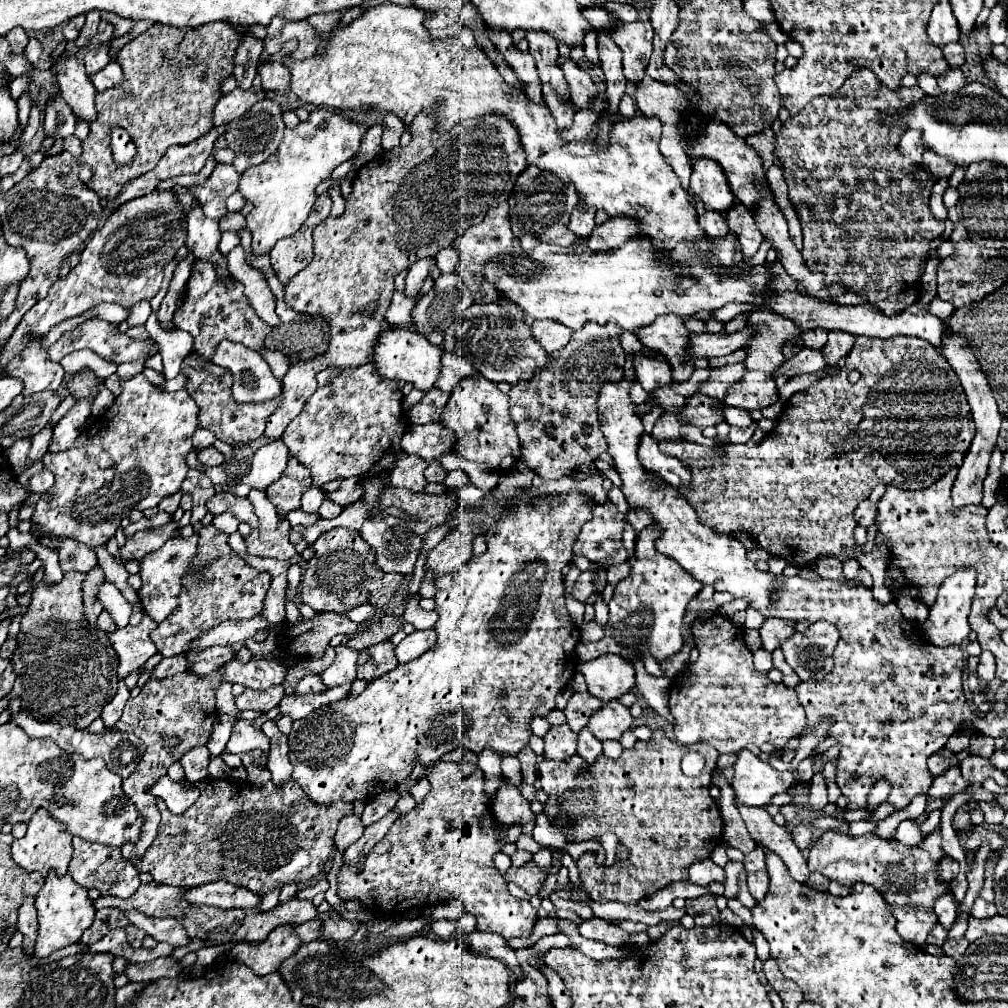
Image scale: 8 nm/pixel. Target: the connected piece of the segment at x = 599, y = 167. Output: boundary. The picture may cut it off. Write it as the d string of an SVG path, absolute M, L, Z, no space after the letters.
M384 3L380 7L366 9L354 23L350 23L344 29L332 31L330 45L326 47L326 55L314 55L304 61L296 61L290 57L294 47L298 43L286 43L282 47L280 55L274 57L274 61L282 61L290 67L294 73L294 85L292 91L310 105L334 109L334 111L356 111L356 109L378 109L382 113L394 113L398 119L406 123L406 127L412 125L414 117L418 113L432 113L436 117L436 131L448 133L454 125L464 123L466 119L476 119L482 115L502 115L508 119L518 135L520 135L520 147L526 153L528 165L536 165L542 171L554 173L558 179L562 179L566 185L574 185L578 191L578 207L580 209L602 209L608 213L608 217L628 217L638 223L638 237L648 237L660 249L662 253L670 253L676 243L688 241L698 243L708 239L706 233L700 229L696 221L696 209L692 195L682 187L680 179L672 171L672 167L664 161L658 143L662 125L658 117L644 117L634 115L630 119L618 117L610 129L610 141L608 147L602 149L596 145L596 139L582 139L582 141L564 141L562 131L556 127L556 121L550 113L550 109L544 103L534 103L526 97L522 87L508 85L492 61L486 57L486 53L474 43L474 35L470 31L460 33L454 39L434 41L424 27L428 13L416 7L402 7L394 3Z

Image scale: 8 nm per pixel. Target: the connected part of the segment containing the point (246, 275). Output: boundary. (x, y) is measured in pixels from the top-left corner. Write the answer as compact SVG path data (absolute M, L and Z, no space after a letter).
M240 245L228 253L228 267L230 267L232 275L244 285L244 293L246 293L250 305L254 307L254 311L258 313L258 317L262 317L264 323L268 323L270 327L278 325L280 317L274 313L276 299L274 299L264 275L260 275L258 269L252 269L246 263L246 253Z

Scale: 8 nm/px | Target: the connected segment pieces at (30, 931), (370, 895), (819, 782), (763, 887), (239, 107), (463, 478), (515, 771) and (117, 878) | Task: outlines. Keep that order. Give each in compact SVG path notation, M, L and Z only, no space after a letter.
M26 897L18 909L18 931L24 935L24 951L32 955L36 935L38 935L38 919L34 909L34 897Z
M438 761L438 763L428 771L426 777L428 777L428 781L430 781L430 785L432 785L430 793L428 793L410 813L402 815L402 817L390 827L390 831L386 833L386 837L384 837L382 841L378 841L378 843L374 845L374 849L370 851L370 855L366 855L358 865L354 865L354 867L342 865L342 867L340 867L340 873L338 873L338 895L340 895L340 899L344 899L344 901L356 899L356 901L360 901L368 911L372 911L374 915L382 915L382 917L394 919L394 915L404 915L408 909L419 908L422 910L422 907L430 907L430 905L442 903L442 901L452 899L452 897L462 897L462 901L466 903L466 911L472 913L472 915L476 917L476 921L478 921L478 931L492 931L492 933L502 935L504 939L528 937L528 935L532 933L534 921L536 921L538 917L536 917L534 907L530 905L530 901L518 901L516 897L510 895L508 883L506 883L504 877L494 869L493 856L494 853L500 851L500 843L498 843L498 839L496 839L500 831L496 831L496 829L492 827L492 825L496 823L496 819L494 819L494 815L492 815L492 811L490 811L490 805L486 803L486 793L482 791L482 787L484 787L484 775L482 775L482 771L480 771L476 765L468 765L468 763L444 763L444 761Z
M822 771L814 773L814 779L812 779L812 785L810 785L810 805L814 809L824 809L828 805L828 797L826 797L826 777Z
M766 871L748 873L748 889L750 889L750 893L752 893L752 897L756 901L764 899L764 895L768 891L768 875L766 875Z
M262 87L258 89L240 89L226 93L214 107L214 127L220 127L222 123L230 123L232 119L238 119L244 115L250 107L254 107L258 101L266 99L266 91Z
M456 469L456 471L450 471L444 479L444 485L449 489L458 489L462 485L468 485L470 479L468 479L468 473L462 471L462 469Z
M518 757L514 759L502 759L502 773L504 779L508 779L512 785L522 785L522 771L520 771L520 761Z
M74 837L74 857L68 865L68 871L74 877L74 881L78 881L78 885L82 885L86 889L98 889L102 895L114 895L114 897L128 899L140 887L138 871L134 869L134 865L130 861L126 861L122 857L118 847L92 843L92 841L86 841L80 837Z

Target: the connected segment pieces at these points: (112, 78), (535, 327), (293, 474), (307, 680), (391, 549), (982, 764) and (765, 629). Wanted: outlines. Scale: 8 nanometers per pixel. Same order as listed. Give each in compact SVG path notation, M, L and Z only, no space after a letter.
M110 61L104 69L94 73L90 79L92 79L92 85L96 87L96 91L106 91L122 81L122 69L116 61Z
M534 321L532 323L532 331L534 337L538 339L538 343L548 351L560 351L572 337L572 331L568 327L562 327L562 323L554 323L554 321Z
M290 457L280 479L266 489L268 499L278 509L280 519L286 519L288 511L300 509L300 497L310 485L312 485L310 471L306 471L306 467L298 463L298 459Z
M306 675L296 685L296 695L308 695L314 691L324 691L324 689L326 689L326 685L322 683L322 679L318 679L318 675Z
M392 515L386 519L366 519L360 535L376 551L378 567L384 573L412 575L422 537L410 529L410 523Z
M978 755L966 757L966 759L960 763L960 767L962 767L962 775L964 775L964 779L966 779L968 783L984 783L984 781L990 777L992 769L994 769L988 759L982 759L982 757L978 757Z
M770 617L764 621L764 625L760 627L760 637L762 637L762 647L766 651L774 651L782 645L784 639L788 639L794 633L794 623L784 621L784 619L776 619Z

